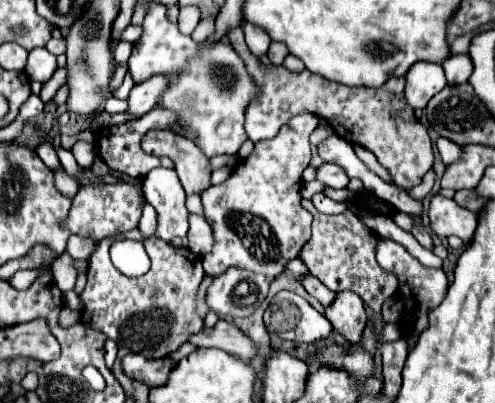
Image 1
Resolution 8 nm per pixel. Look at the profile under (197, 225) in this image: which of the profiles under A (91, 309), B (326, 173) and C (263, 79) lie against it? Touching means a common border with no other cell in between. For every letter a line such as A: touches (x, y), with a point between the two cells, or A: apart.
A: touches (193, 253)
B: apart
C: apart

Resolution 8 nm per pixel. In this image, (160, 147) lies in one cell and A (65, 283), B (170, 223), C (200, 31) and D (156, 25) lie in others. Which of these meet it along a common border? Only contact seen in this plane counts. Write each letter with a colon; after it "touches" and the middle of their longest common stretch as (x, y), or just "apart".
A: apart
B: touches (180, 181)
C: apart
D: touches (201, 149)

